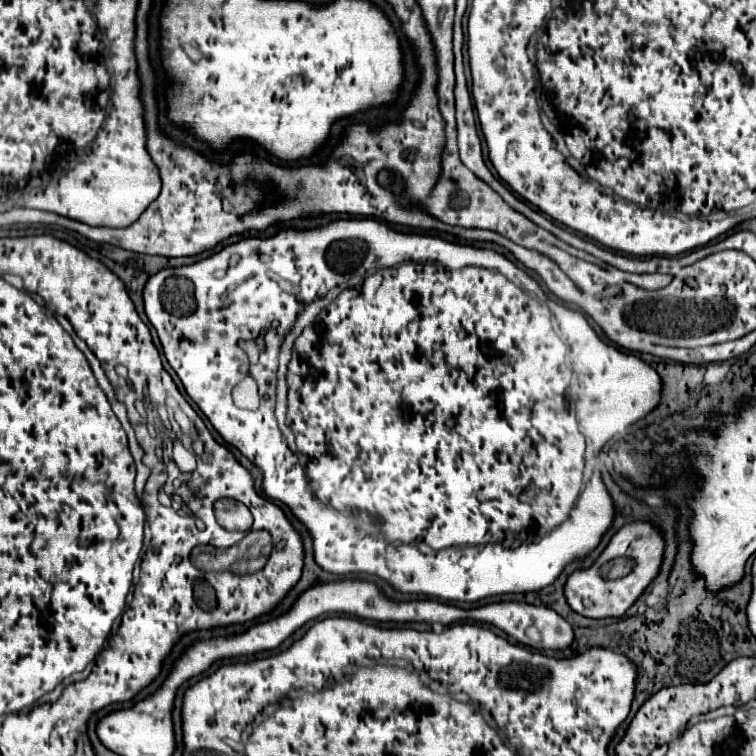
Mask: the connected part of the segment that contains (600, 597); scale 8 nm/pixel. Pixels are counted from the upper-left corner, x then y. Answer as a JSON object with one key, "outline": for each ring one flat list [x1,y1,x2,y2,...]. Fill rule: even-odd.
{"outline":[[635,521,631,525,621,527,611,541,607,543,607,547,603,549,603,553,595,559,595,563,587,569,587,571,573,571,567,581,565,581,565,599,567,605,583,615,583,617,591,617,591,619,605,619,605,617,623,617,625,611,637,601,637,597,645,591,645,587,655,579,655,575,659,573,659,565,663,559,663,539,659,535,657,529,653,529,651,523,645,521],[615,557,631,557,635,561,631,573,627,577,615,579,615,581,603,581,599,575,599,569,605,561,615,559]]}

